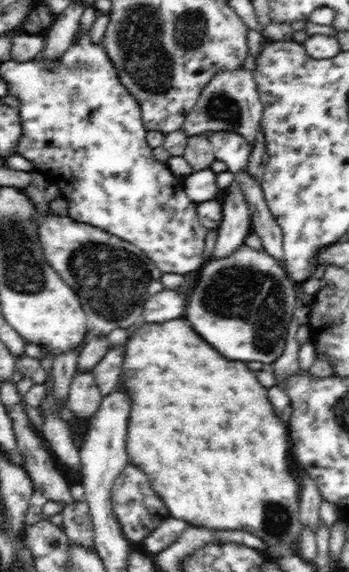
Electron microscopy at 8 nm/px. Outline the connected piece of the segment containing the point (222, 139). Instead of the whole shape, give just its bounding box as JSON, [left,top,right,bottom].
[208,131,253,174]

